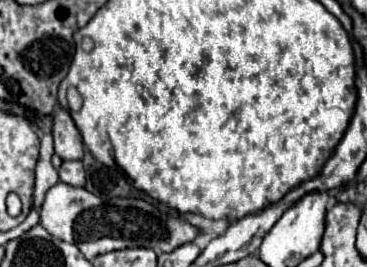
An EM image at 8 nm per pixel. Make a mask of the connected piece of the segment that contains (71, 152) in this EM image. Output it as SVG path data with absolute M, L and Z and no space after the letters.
M58 107L54 111L52 137L54 137L54 151L56 151L56 155L60 155L62 161L84 157L84 145L82 145L80 131L76 129L76 125L66 109Z

